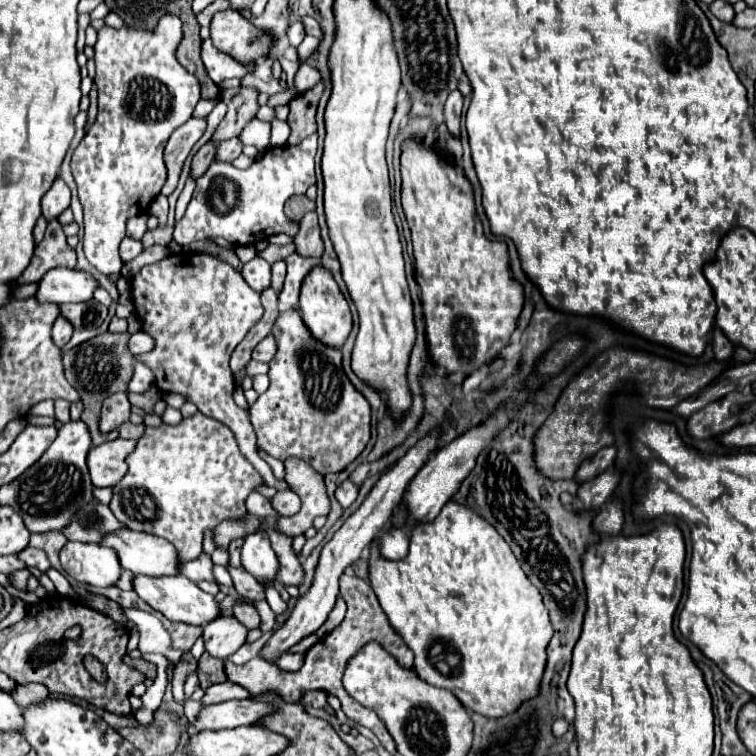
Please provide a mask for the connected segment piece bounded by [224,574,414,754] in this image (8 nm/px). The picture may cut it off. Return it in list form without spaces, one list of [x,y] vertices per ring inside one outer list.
[[[342,574],[340,576],[340,596],[346,600],[348,604],[348,612],[346,612],[346,618],[342,620],[340,626],[336,626],[330,634],[326,634],[324,638],[320,638],[308,652],[306,652],[306,660],[304,660],[304,666],[298,670],[298,672],[284,672],[280,670],[276,664],[270,664],[270,662],[264,662],[262,658],[254,658],[242,666],[236,666],[232,664],[230,660],[224,660],[224,668],[226,668],[226,676],[230,682],[236,682],[240,686],[244,686],[250,694],[260,694],[264,690],[274,690],[278,692],[284,700],[292,700],[292,702],[300,702],[300,696],[302,692],[306,690],[322,690],[322,692],[330,692],[334,694],[340,702],[342,702],[342,712],[352,718],[354,722],[370,728],[378,740],[382,742],[382,746],[390,752],[390,754],[396,754],[396,746],[394,746],[394,740],[392,736],[388,734],[386,726],[380,722],[380,718],[360,706],[356,700],[352,700],[348,696],[348,692],[344,690],[342,686],[342,674],[344,674],[344,666],[350,658],[350,654],[356,654],[356,650],[360,650],[360,646],[364,646],[366,642],[370,640],[378,640],[390,654],[394,654],[394,658],[398,658],[398,662],[402,666],[412,666],[414,658],[412,658],[412,650],[406,646],[406,642],[402,640],[402,636],[392,628],[392,624],[388,622],[384,610],[380,608],[378,604],[378,598],[374,594],[374,590],[370,588],[370,584],[358,576],[350,576],[350,574]]]

